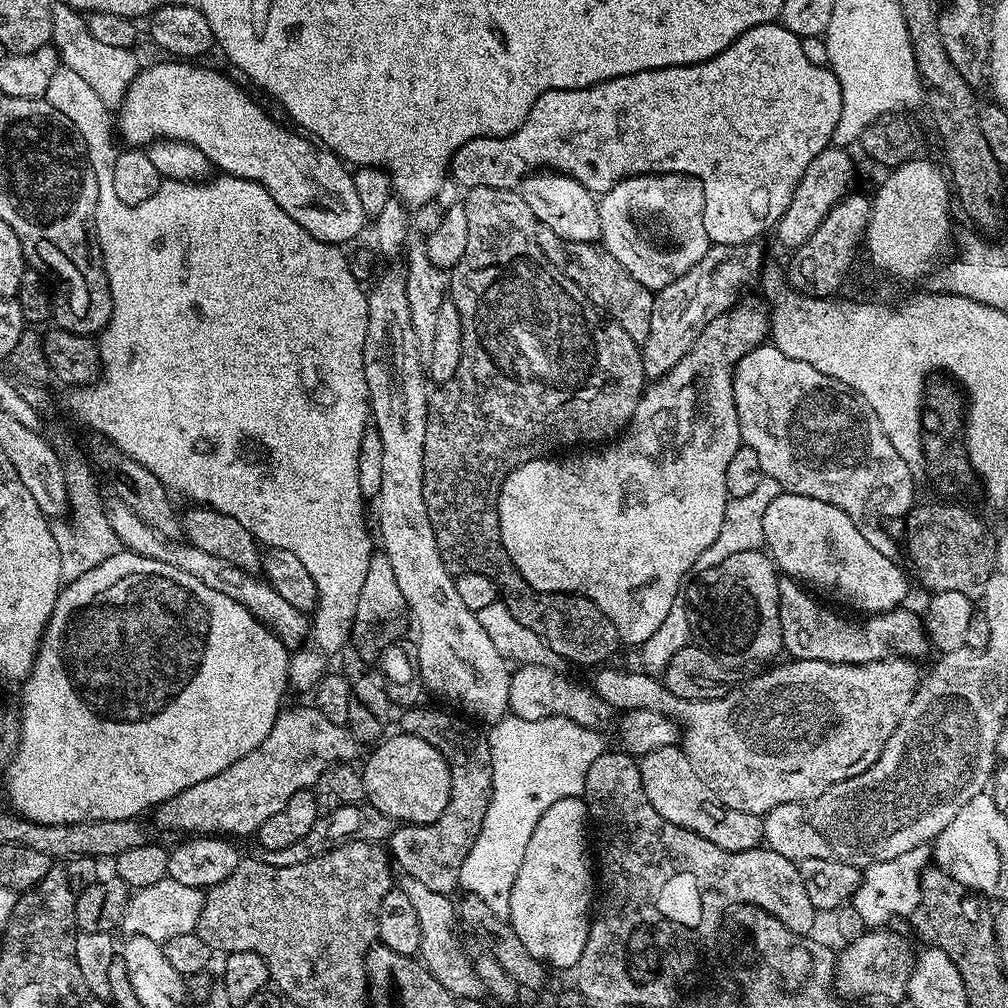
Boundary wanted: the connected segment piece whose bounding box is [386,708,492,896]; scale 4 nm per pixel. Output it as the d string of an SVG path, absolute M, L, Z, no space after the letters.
M408 708L400 716L399 731L405 736L417 736L422 742L430 742L430 746L446 757L450 770L450 802L446 802L446 810L442 810L434 822L400 824L386 841L387 851L403 875L422 882L429 890L438 890L443 896L460 888L462 862L466 862L466 854L470 854L470 846L474 846L474 838L478 838L478 830L482 830L486 810L492 803L492 755L488 737L463 715L447 711Z

